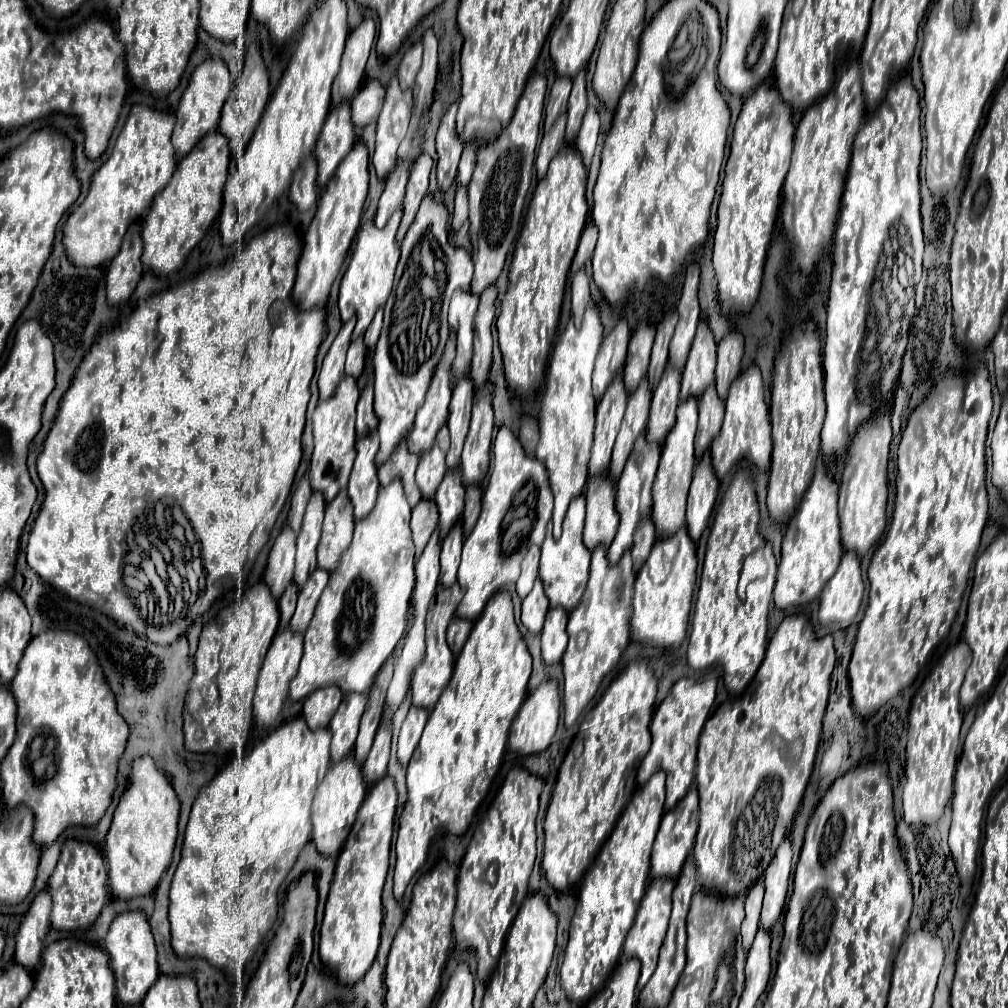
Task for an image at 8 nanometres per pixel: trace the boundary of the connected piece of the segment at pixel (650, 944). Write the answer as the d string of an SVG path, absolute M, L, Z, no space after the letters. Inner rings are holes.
M654 879L648 885L648 891L640 903L638 915L634 925L630 927L626 941L624 941L624 957L626 959L640 959L642 967L640 967L640 979L638 979L638 991L644 989L644 983L648 983L648 979L652 977L656 963L658 963L658 953L666 935L666 927L668 927L668 919L670 919L670 911L672 911L672 891L674 891L674 881L672 879Z

